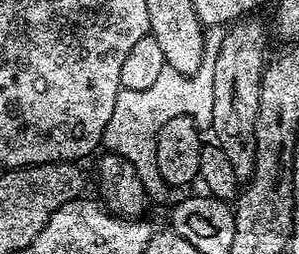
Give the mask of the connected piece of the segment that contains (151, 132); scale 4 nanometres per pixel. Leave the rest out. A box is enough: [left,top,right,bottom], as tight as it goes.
[102,26,227,204]

